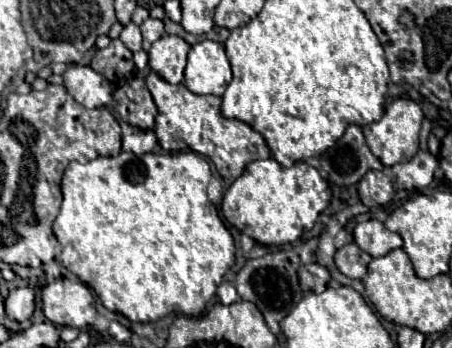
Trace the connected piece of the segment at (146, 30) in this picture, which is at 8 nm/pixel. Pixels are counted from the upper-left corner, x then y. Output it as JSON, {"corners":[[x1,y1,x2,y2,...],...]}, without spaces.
{"corners":[[149,17,147,21,143,21,143,23,139,25,139,29,141,29,141,35,143,35,143,51,149,51,149,47,151,47,159,37,165,35,163,21,151,19,151,17]]}

